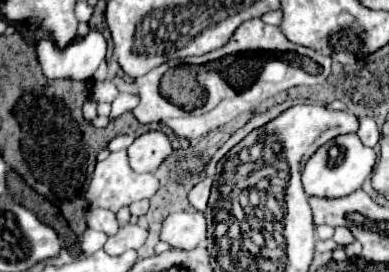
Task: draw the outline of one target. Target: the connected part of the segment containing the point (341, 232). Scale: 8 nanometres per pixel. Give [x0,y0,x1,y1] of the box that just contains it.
[332,226,354,246]

